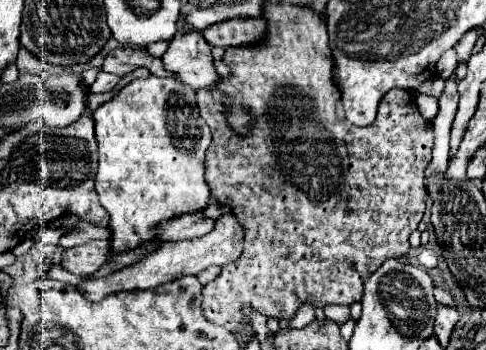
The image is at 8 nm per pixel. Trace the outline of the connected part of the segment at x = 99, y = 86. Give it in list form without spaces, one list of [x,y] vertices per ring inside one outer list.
[[[101,70],[91,86],[91,92],[111,92],[111,90],[113,90],[113,76]]]

